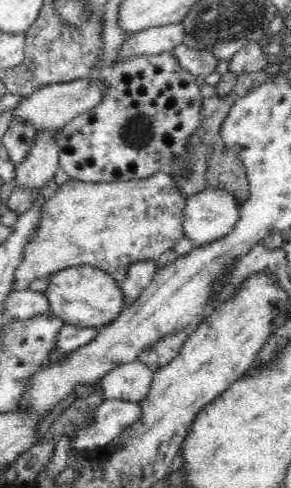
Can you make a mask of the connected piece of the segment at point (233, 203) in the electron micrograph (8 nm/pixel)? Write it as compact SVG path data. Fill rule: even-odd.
M207 187L186 199L182 226L184 237L203 245L231 233L240 218L240 204L230 191Z

